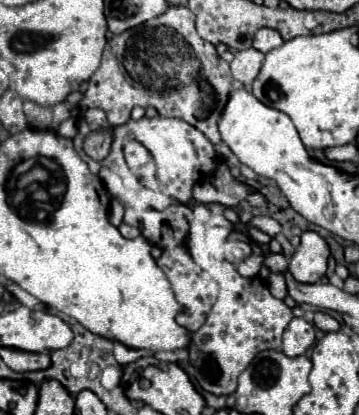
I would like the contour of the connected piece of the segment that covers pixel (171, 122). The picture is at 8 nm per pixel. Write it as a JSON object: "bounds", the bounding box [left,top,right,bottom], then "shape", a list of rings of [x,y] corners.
{"bounds":[74,109,218,203],"shape":[[[84,109],[82,115],[80,115],[80,121],[78,121],[78,135],[74,137],[74,147],[76,147],[76,153],[88,163],[90,171],[92,173],[98,173],[100,167],[108,167],[112,169],[116,175],[120,177],[126,177],[126,161],[124,161],[124,153],[122,153],[122,141],[126,135],[132,135],[136,137],[150,153],[152,157],[156,159],[156,179],[158,179],[158,189],[176,199],[178,203],[188,203],[192,199],[192,187],[198,179],[206,177],[206,175],[212,175],[216,165],[218,165],[218,153],[214,149],[214,145],[196,129],[192,127],[190,123],[182,121],[182,119],[168,119],[168,117],[154,117],[154,119],[148,119],[148,117],[142,117],[138,121],[130,119],[126,121],[124,125],[118,125],[114,129],[116,133],[116,147],[110,149],[110,155],[102,161],[94,161],[90,159],[84,151],[82,151],[82,141],[88,133],[92,131],[100,131],[108,125],[106,121],[106,113],[102,109]]]}

